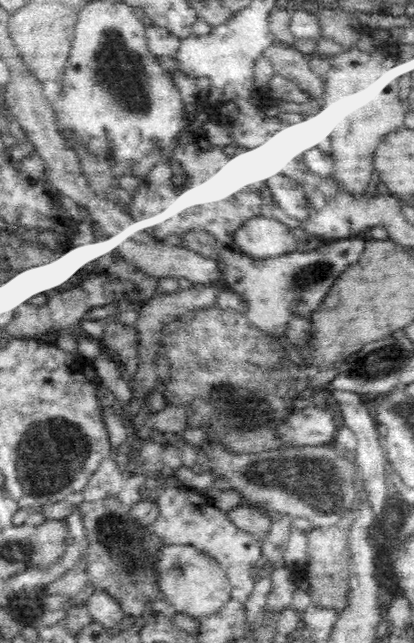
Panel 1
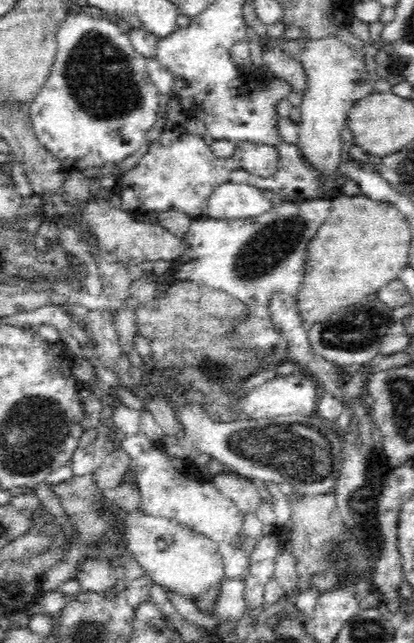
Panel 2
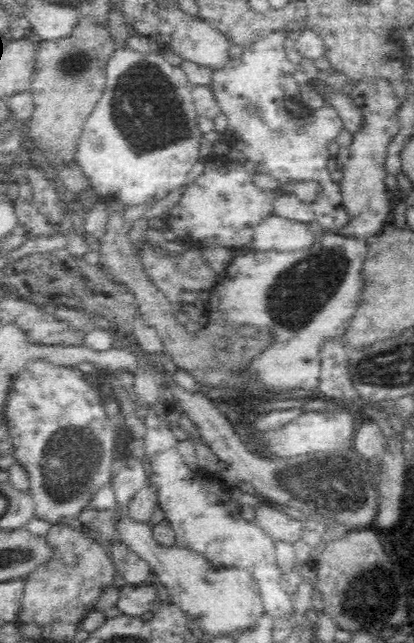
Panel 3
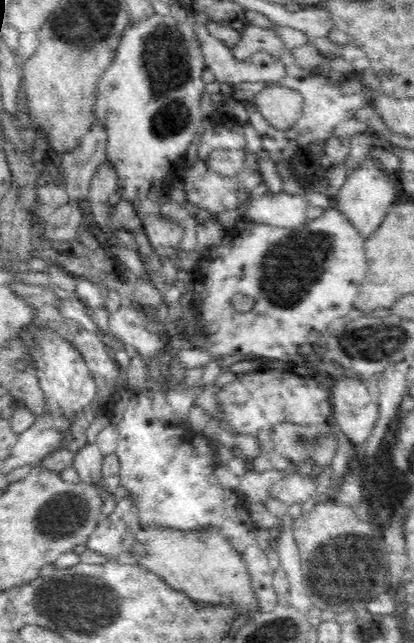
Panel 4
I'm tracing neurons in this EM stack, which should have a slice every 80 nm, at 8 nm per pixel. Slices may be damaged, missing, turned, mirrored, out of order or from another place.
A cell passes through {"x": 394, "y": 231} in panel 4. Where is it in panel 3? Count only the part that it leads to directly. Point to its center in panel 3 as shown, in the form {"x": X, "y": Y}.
{"x": 408, "y": 278}

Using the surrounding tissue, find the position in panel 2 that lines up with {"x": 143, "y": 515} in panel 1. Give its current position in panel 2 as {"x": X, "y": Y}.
{"x": 126, "y": 488}

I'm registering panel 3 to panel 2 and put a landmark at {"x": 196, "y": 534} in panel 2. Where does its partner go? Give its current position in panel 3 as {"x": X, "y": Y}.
{"x": 231, "y": 565}

